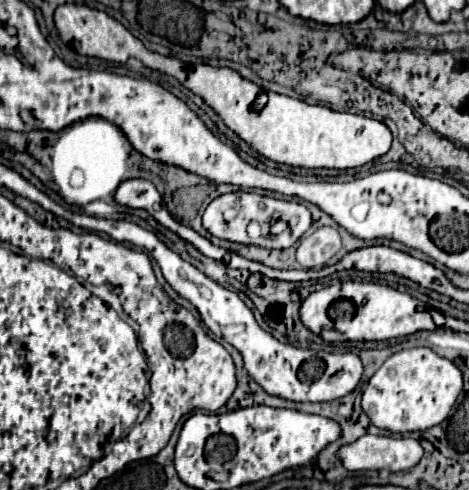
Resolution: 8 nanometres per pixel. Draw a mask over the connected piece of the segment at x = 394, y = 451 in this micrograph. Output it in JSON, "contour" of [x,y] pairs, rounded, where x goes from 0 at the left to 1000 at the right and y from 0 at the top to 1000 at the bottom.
{"contour":[[[770,890],[761,902],[727,910],[723,935],[744,963],[829,959],[868,963],[902,935],[902,910],[881,894],[838,890]]]}

